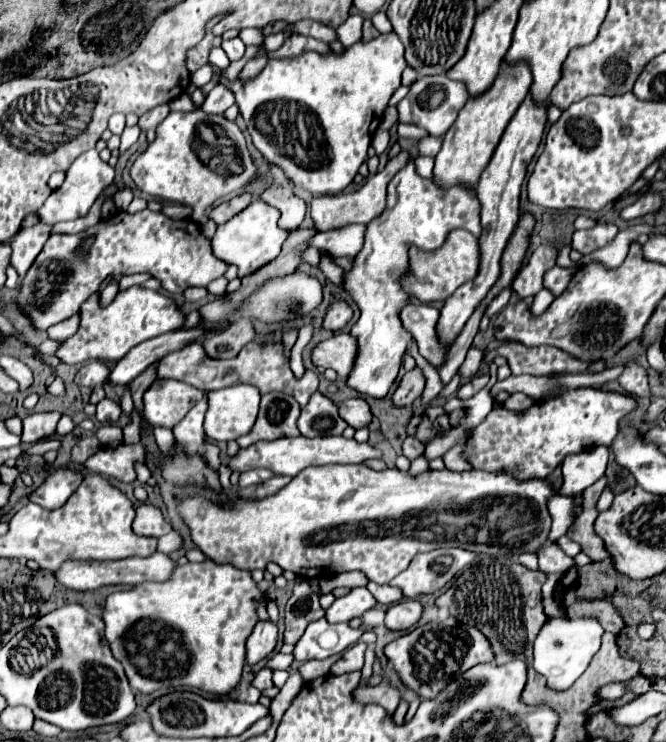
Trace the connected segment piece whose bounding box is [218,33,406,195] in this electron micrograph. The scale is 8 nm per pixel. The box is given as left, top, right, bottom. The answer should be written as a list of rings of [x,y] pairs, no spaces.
[[[382,33],[372,41],[354,43],[342,53],[330,51],[328,55],[320,55],[316,51],[306,51],[298,57],[268,59],[266,67],[246,81],[238,77],[226,79],[220,71],[218,83],[232,89],[252,143],[268,163],[284,169],[284,175],[296,187],[312,195],[336,195],[352,183],[360,165],[366,161],[372,135],[382,121],[390,97],[400,87],[400,73],[404,69],[406,61],[400,39],[396,33]]]

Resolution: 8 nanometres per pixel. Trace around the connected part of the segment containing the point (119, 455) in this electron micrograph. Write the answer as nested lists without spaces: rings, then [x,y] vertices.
[[[142,443],[120,445],[118,449],[100,447],[100,451],[94,453],[84,463],[84,467],[92,473],[100,473],[104,477],[132,483],[136,479],[136,471],[134,471],[136,461],[146,461],[146,449]]]

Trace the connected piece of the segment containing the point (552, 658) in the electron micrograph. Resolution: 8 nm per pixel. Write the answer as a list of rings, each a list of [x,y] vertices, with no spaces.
[[[552,597],[544,599],[544,613],[546,613],[546,623],[542,625],[534,641],[534,669],[548,679],[550,689],[564,691],[586,671],[588,663],[598,653],[604,629],[600,621],[592,615],[576,619],[568,617],[566,609],[558,605]]]

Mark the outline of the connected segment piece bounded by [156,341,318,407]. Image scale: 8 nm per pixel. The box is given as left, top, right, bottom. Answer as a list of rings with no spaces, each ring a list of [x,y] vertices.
[[[252,341],[248,345],[244,345],[244,349],[238,353],[238,357],[230,359],[230,361],[216,361],[210,359],[200,343],[192,343],[184,349],[180,349],[178,353],[168,353],[164,359],[160,359],[158,367],[156,367],[156,379],[176,379],[176,381],[184,381],[188,385],[194,385],[202,391],[214,391],[214,389],[222,389],[222,387],[230,387],[236,383],[248,383],[260,389],[260,393],[270,393],[270,391],[282,391],[292,395],[300,407],[304,407],[310,399],[310,395],[318,389],[318,375],[314,371],[306,371],[306,375],[302,379],[296,379],[294,373],[290,371],[288,361],[282,355],[282,343],[258,343]]]

